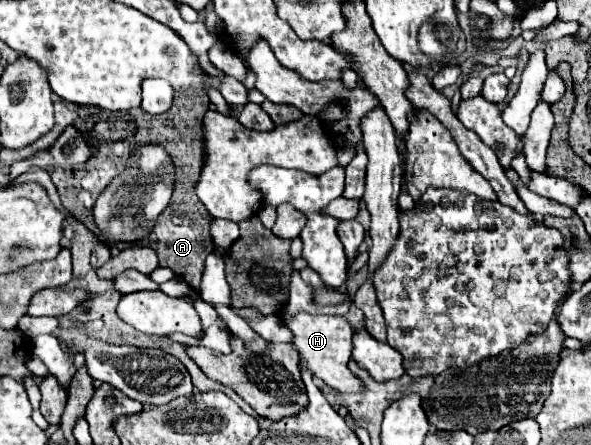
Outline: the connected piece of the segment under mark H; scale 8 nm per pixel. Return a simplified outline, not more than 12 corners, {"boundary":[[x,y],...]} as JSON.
{"boundary":[[301,311],[285,321],[317,379],[361,391],[347,367],[353,329],[343,315]]}

